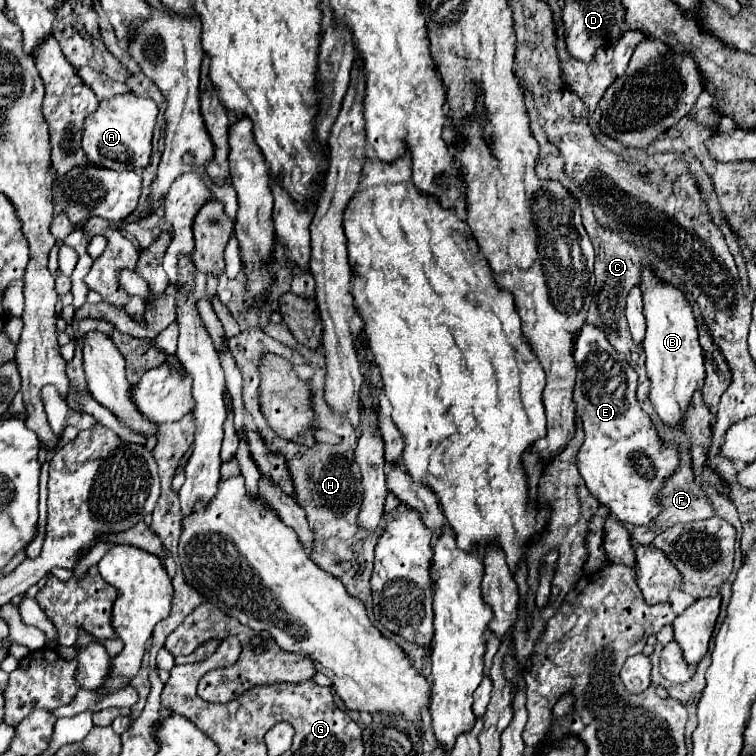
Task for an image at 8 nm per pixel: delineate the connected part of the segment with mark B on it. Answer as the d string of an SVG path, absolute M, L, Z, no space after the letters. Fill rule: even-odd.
M647 268L641 274L641 292L643 292L643 304L645 304L645 318L647 318L647 336L643 340L643 350L645 350L645 368L647 368L647 376L651 380L651 390L649 390L649 400L655 408L655 412L659 414L661 422L667 428L681 428L685 414L691 406L691 398L693 392L701 388L701 384L705 382L705 368L703 368L703 350L699 346L697 340L697 322L693 318L691 306L685 300L683 292L677 290L671 284L659 282L653 272L649 272Z

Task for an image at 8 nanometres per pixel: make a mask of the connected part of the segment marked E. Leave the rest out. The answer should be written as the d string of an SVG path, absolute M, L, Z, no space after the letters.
M585 324L577 336L577 354L573 354L577 362L577 382L573 392L575 414L583 422L585 442L577 454L579 472L589 486L589 492L609 508L611 516L629 524L649 524L659 514L657 494L663 486L663 480L679 466L677 446L665 446L659 442L659 436L649 420L649 416L639 408L635 390L637 390L637 372L621 358L617 350L609 344L603 330L593 324Z

